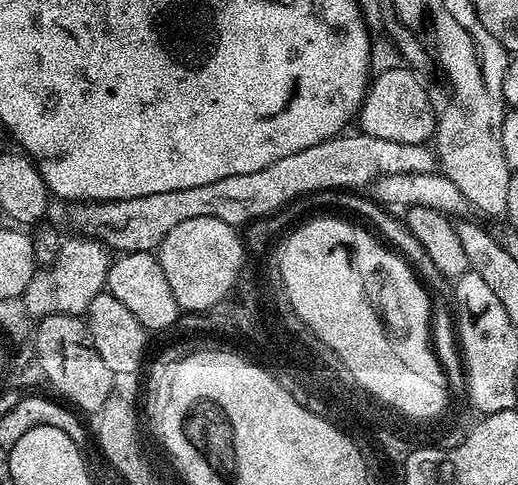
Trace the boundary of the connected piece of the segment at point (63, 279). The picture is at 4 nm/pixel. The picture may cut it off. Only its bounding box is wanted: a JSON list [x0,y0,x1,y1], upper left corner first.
[21,236,112,319]

